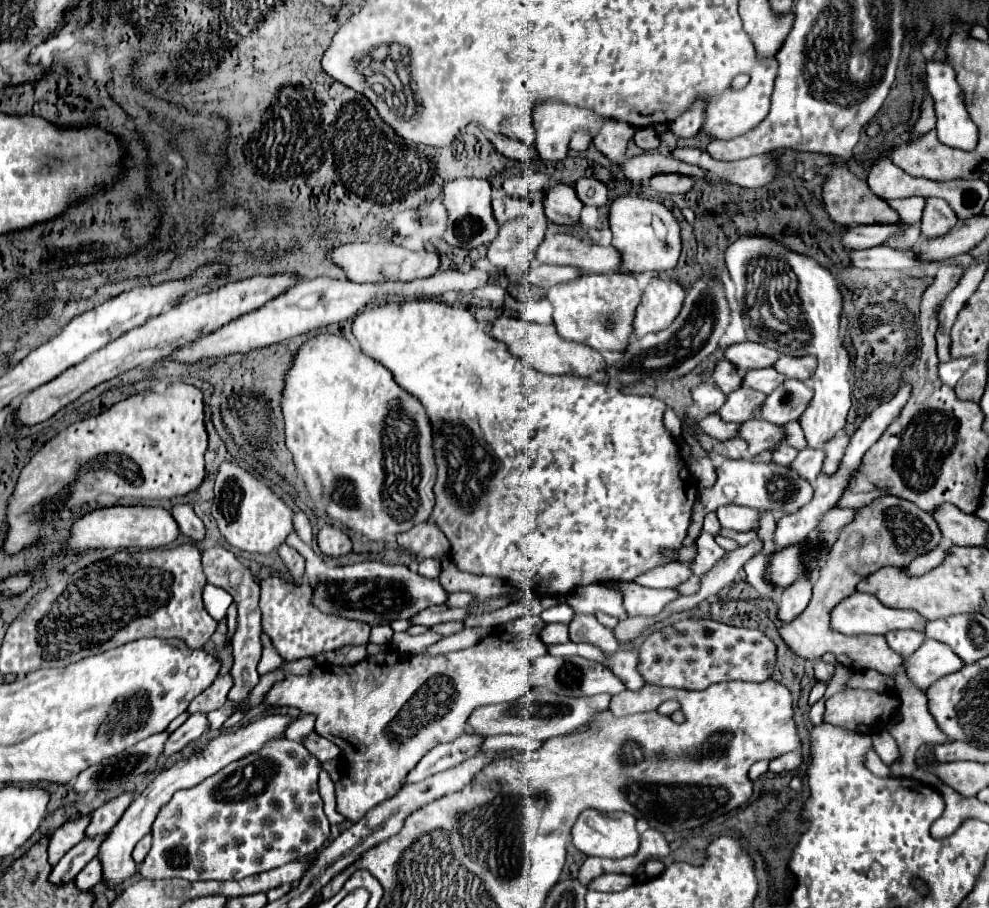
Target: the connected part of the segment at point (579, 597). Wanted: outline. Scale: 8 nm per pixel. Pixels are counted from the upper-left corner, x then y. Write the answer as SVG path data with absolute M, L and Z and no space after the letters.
M590 585L580 587L574 593L566 597L566 603L580 613L594 613L594 611L606 611L608 615L614 615L618 619L626 619L628 613L624 613L622 605L622 593L616 587L606 585Z

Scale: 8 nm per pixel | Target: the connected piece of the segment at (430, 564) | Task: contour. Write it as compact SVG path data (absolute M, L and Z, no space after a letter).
M422 559L422 561L418 563L418 573L420 573L422 577L438 577L440 565L438 565L436 559Z

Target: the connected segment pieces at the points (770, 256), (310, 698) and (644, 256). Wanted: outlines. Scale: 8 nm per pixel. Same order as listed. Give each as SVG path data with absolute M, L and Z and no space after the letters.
M740 237L726 251L726 267L736 285L750 341L758 341L782 355L814 355L818 369L812 375L814 399L800 417L810 447L822 447L846 425L850 409L848 363L850 355L840 339L842 295L834 275L814 259L788 251L766 237Z
M498 631L494 635L488 635L484 637L484 641L476 643L474 647L468 647L468 649L460 649L460 651L450 651L450 653L444 653L444 655L398 655L394 649L386 649L386 651L380 651L376 655L368 655L364 661L360 661L358 665L316 665L308 675L286 675L282 681L276 681L270 691L264 695L264 703L270 703L274 707L296 707L300 709L302 713L314 713L318 711L318 717L316 717L316 733L326 737L328 741L334 739L334 743L342 749L342 759L344 759L344 753L346 753L346 759L348 759L348 771L344 767L342 771L342 779L336 783L336 809L338 813L354 823L358 821L362 815L366 815L374 805L394 797L394 793L398 793L398 789L402 787L402 781L404 777L414 769L414 765L418 765L418 761L434 747L434 745L440 745L440 743L448 743L452 739L456 739L458 735L464 733L466 729L466 719L468 715L476 709L476 707L482 707L482 705L490 705L490 703L510 703L510 701L516 701L518 697L522 697L528 689L528 681L530 681L530 675L532 675L532 661L538 657L538 655L546 655L548 649L546 645L538 639L538 635L514 635L514 633L508 633L508 631Z
M618 197L610 203L610 229L612 229L612 245L624 257L626 273L662 273L672 271L680 257L680 227L672 213L658 201L642 199L642 197Z

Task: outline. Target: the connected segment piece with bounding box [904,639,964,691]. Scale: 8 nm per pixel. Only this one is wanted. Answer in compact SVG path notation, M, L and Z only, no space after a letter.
M926 639L922 647L904 661L908 677L922 691L926 691L936 679L958 671L962 665L962 659L948 645L934 639Z

